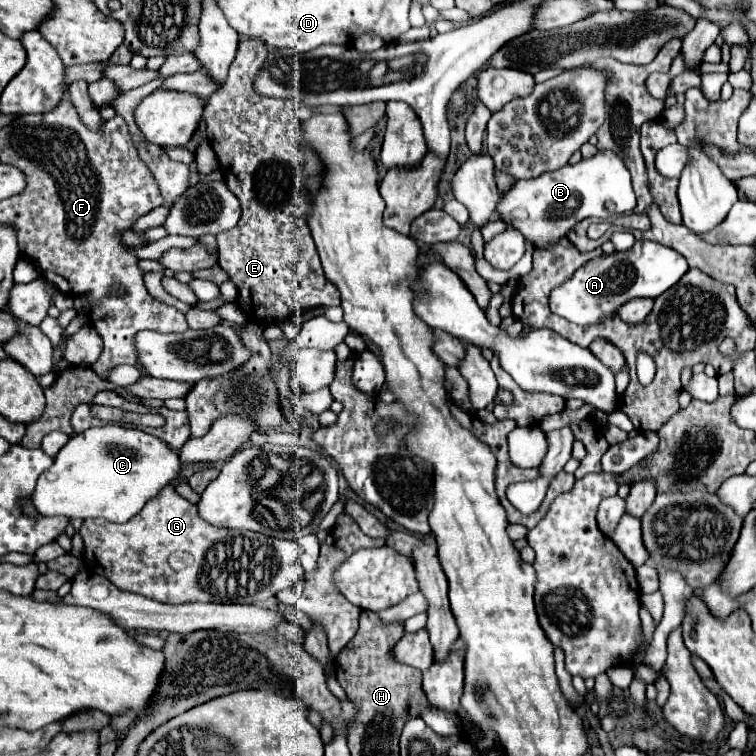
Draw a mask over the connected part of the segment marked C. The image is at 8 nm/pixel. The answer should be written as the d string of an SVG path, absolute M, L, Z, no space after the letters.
M93 427L73 435L55 455L53 465L41 473L31 503L45 517L103 517L113 523L125 523L137 515L167 483L171 483L179 471L181 461L177 451L165 447L161 439L135 427Z

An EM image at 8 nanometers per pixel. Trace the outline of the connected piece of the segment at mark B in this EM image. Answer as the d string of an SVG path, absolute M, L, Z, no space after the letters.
M597 151L593 157L581 159L575 165L563 165L555 171L547 171L531 181L515 181L511 191L501 199L501 219L513 229L521 231L535 247L555 243L565 237L575 223L587 217L609 219L635 209L635 193L631 189L631 177L623 159L611 151Z

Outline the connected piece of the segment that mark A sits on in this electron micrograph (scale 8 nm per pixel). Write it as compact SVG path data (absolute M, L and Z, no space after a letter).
M639 239L629 251L601 255L581 265L573 273L573 277L569 277L565 283L551 291L551 307L553 313L565 317L571 323L583 327L599 325L601 319L617 313L617 309L631 299L659 297L669 287L673 287L687 269L689 265L685 263L685 257L677 251L671 251L669 247L647 239Z

